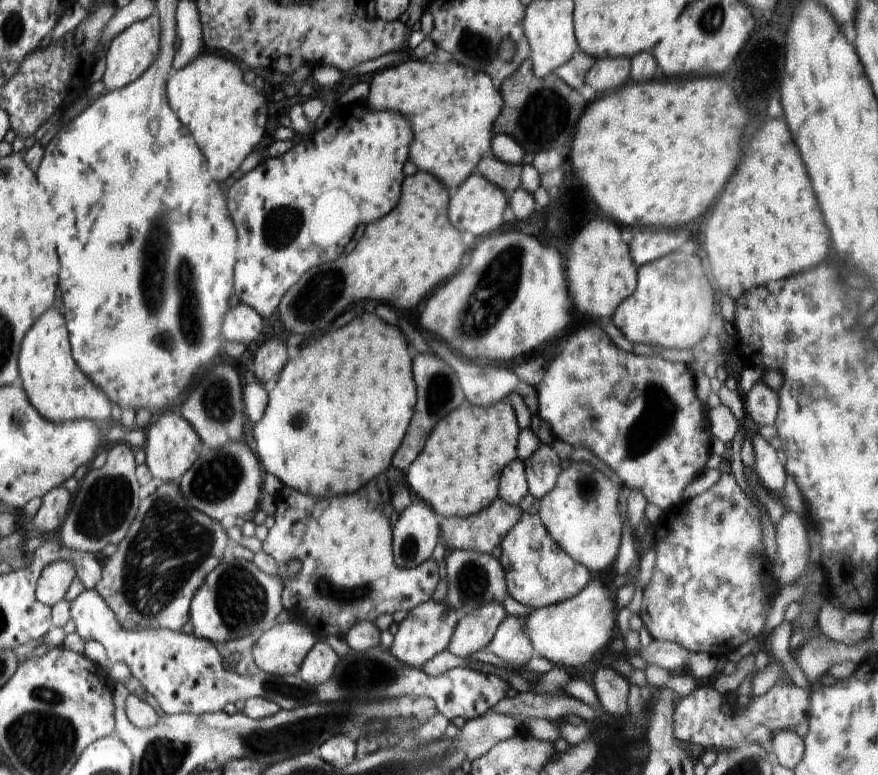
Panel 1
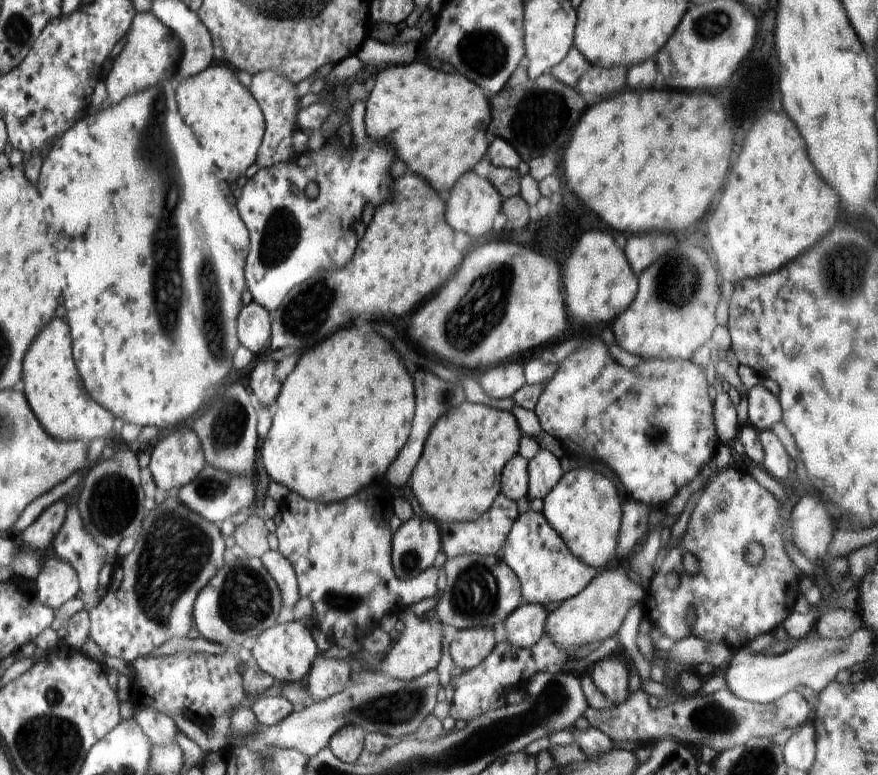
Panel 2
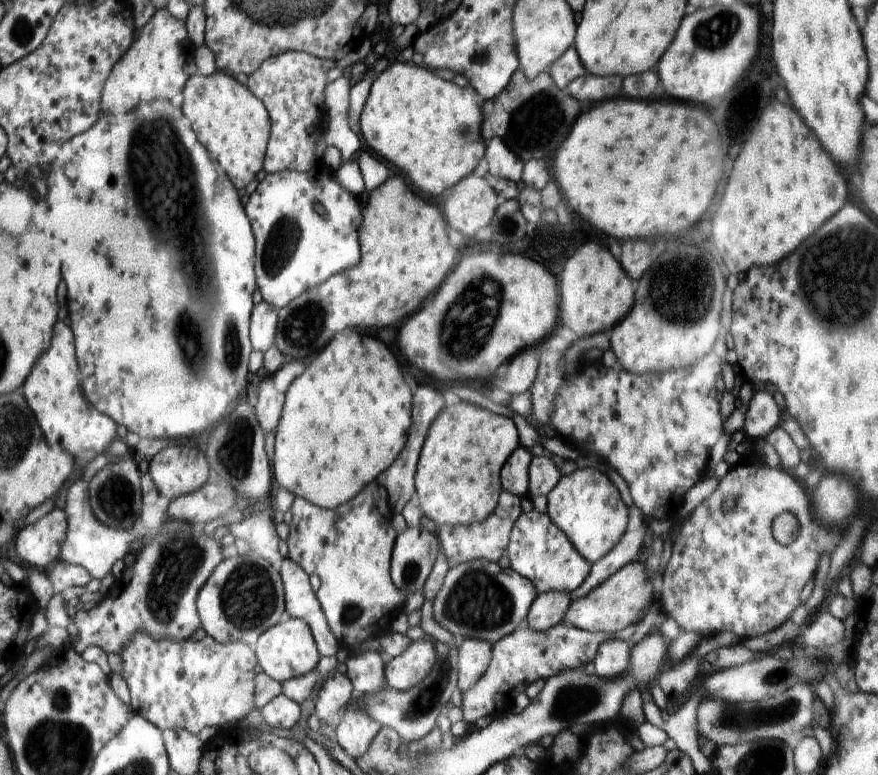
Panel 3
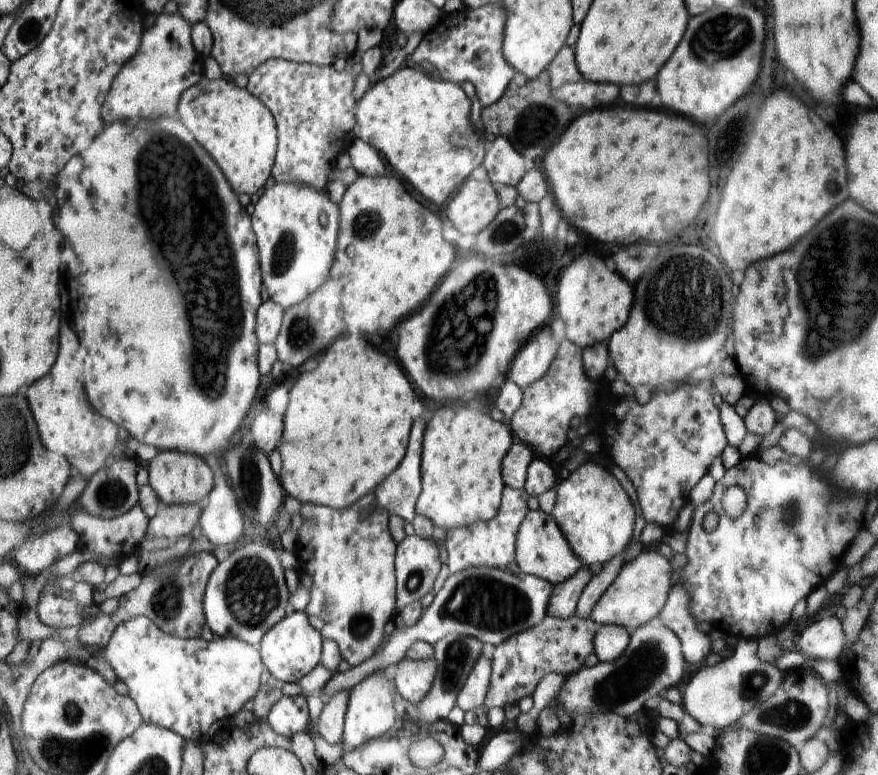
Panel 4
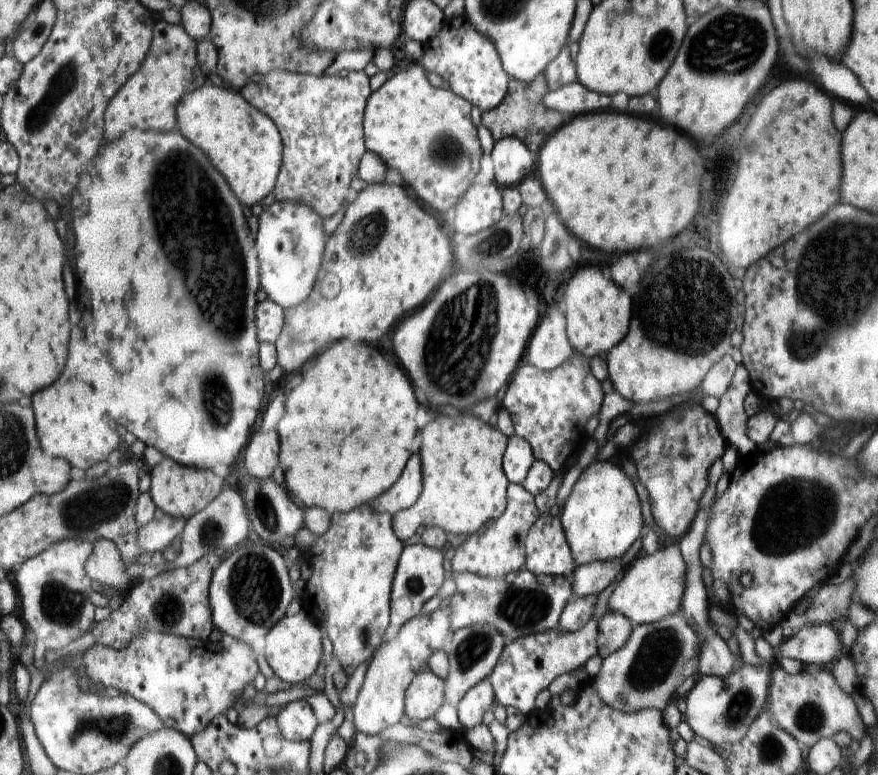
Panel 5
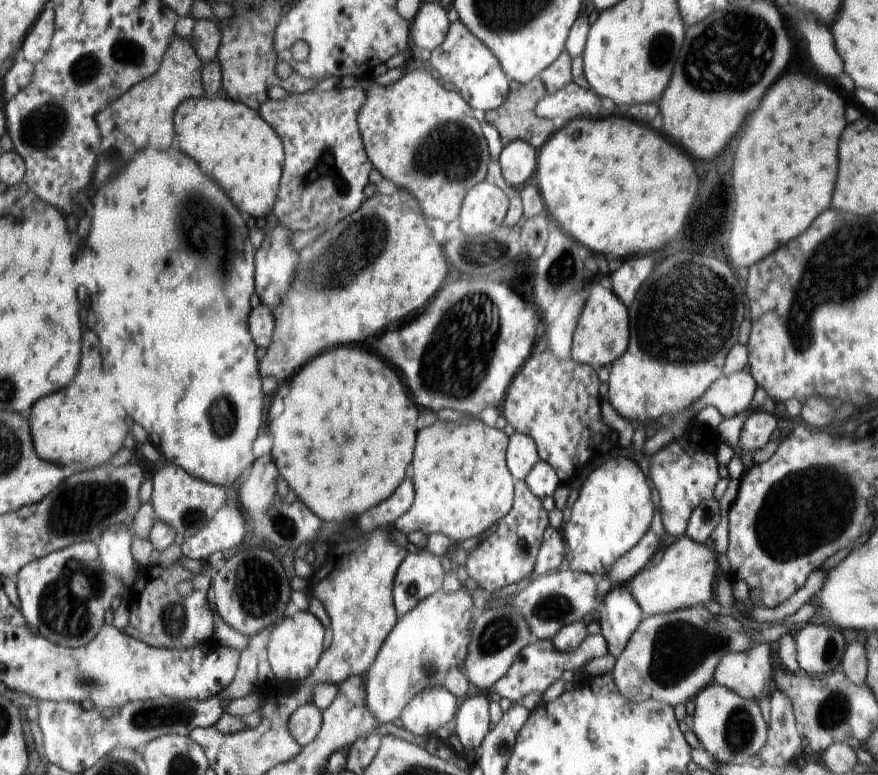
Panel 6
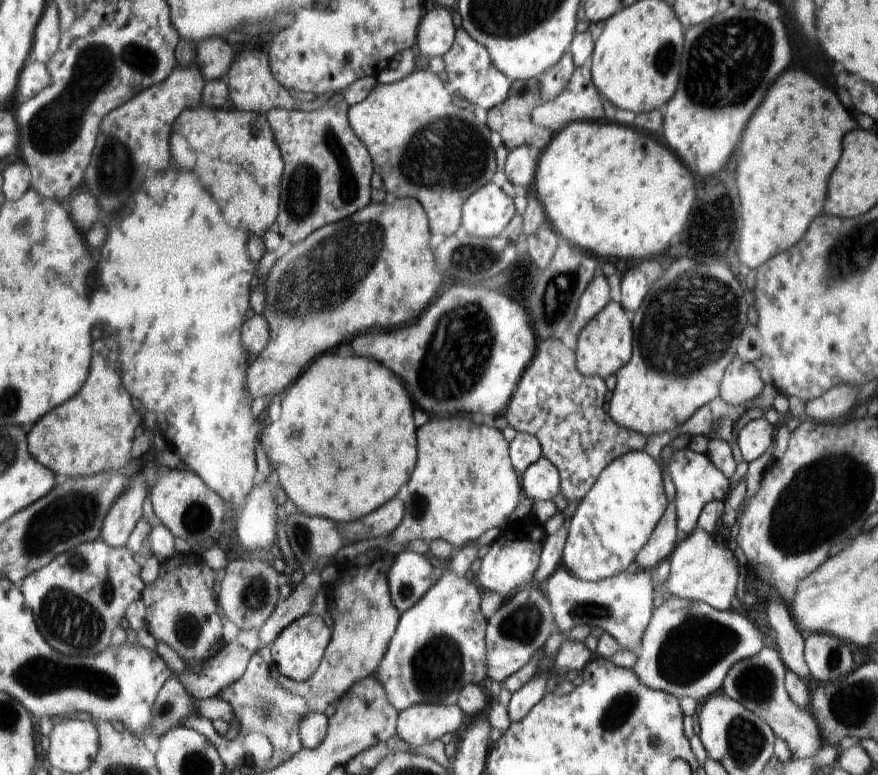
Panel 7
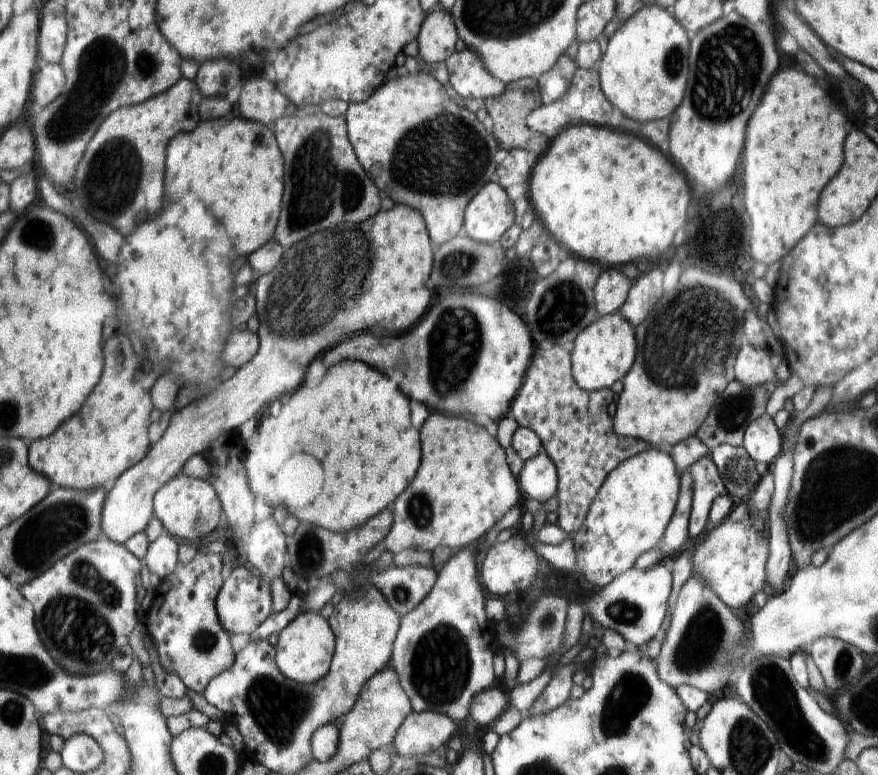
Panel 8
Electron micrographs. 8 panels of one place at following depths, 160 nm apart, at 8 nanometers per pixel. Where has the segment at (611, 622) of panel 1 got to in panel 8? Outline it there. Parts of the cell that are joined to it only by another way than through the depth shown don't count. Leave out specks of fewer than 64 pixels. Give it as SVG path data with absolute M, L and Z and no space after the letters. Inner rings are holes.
M772 470L764 474L759 480L755 491L743 501L736 501L732 507L732 516L728 515L726 522L716 526L704 542L698 544L694 554L694 568L692 575L698 575L714 591L726 606L740 608L754 598L754 594L762 590L767 582L766 563L769 555L769 540L767 524L769 508L775 493ZM744 504L760 504L758 524L754 526L750 506ZM762 528L765 530L762 534Z

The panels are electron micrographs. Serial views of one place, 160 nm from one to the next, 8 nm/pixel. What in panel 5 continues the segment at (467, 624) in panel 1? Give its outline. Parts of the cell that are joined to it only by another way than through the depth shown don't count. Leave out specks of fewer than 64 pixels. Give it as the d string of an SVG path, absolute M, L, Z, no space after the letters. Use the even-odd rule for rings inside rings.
M489 679L480 681L459 700L457 704L458 720L461 731L470 730L482 723L482 716L496 705Z

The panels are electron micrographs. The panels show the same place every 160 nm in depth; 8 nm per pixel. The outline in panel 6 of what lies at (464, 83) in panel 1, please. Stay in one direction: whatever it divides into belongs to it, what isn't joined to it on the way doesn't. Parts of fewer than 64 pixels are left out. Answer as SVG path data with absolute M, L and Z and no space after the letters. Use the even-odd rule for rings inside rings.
M428 68L410 71L388 86L380 86L374 80L366 82L365 86L366 98L359 108L357 125L374 168L398 188L414 194L427 218L441 218L447 224L456 220L465 194L484 180L488 160L491 160L480 124L472 116L470 103L462 95L452 92L452 88L446 90L439 80L434 80Z

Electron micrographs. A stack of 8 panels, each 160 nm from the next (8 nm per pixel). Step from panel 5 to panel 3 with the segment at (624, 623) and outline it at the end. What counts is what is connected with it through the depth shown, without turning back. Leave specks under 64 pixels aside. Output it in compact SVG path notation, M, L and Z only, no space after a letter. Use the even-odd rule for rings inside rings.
M610 638L599 646L594 657L595 674L600 678L620 676L629 663L631 647L622 639Z

